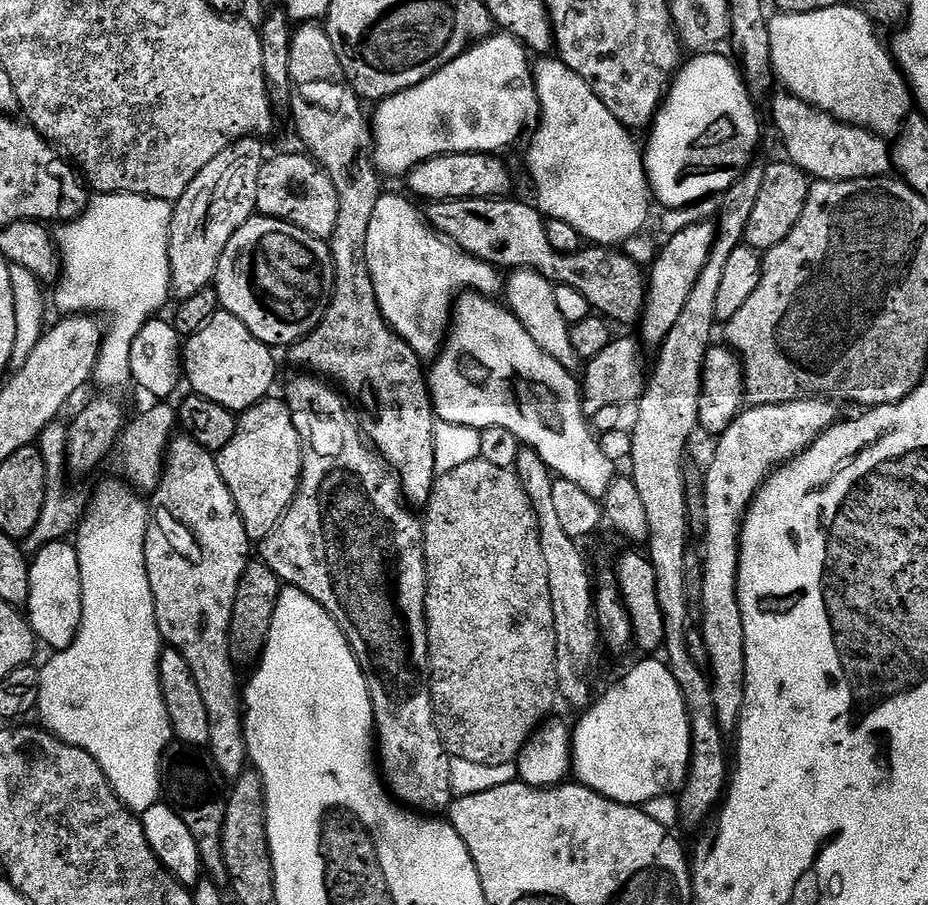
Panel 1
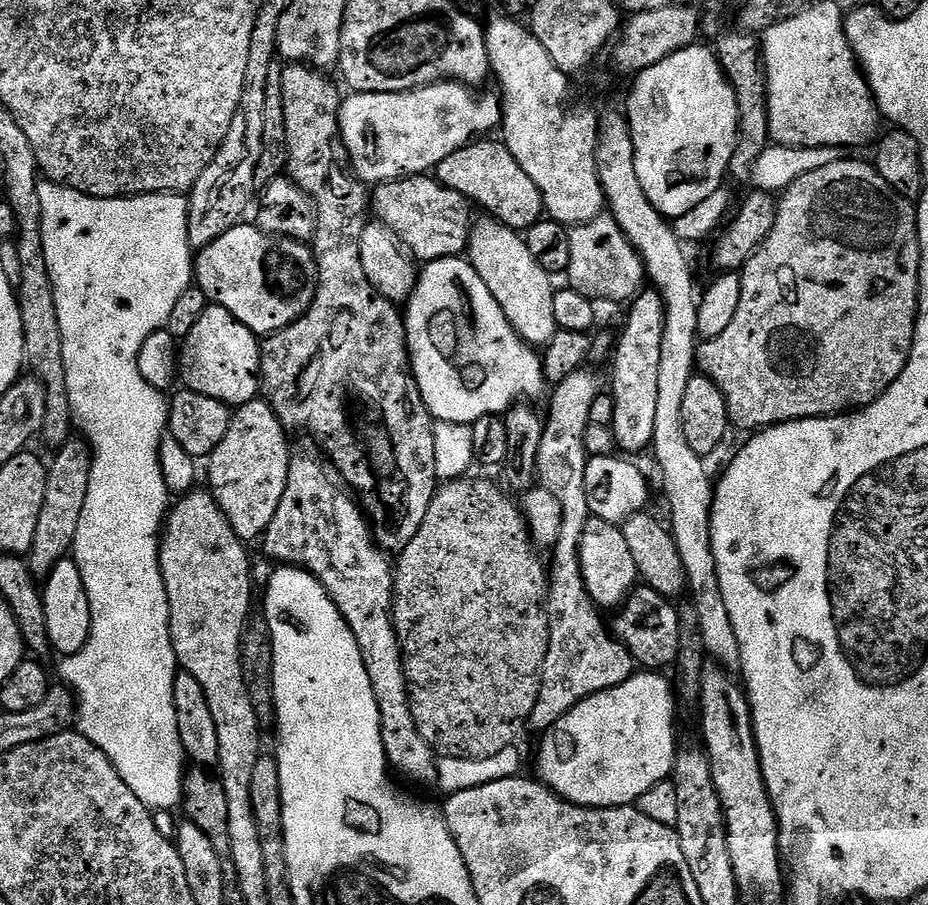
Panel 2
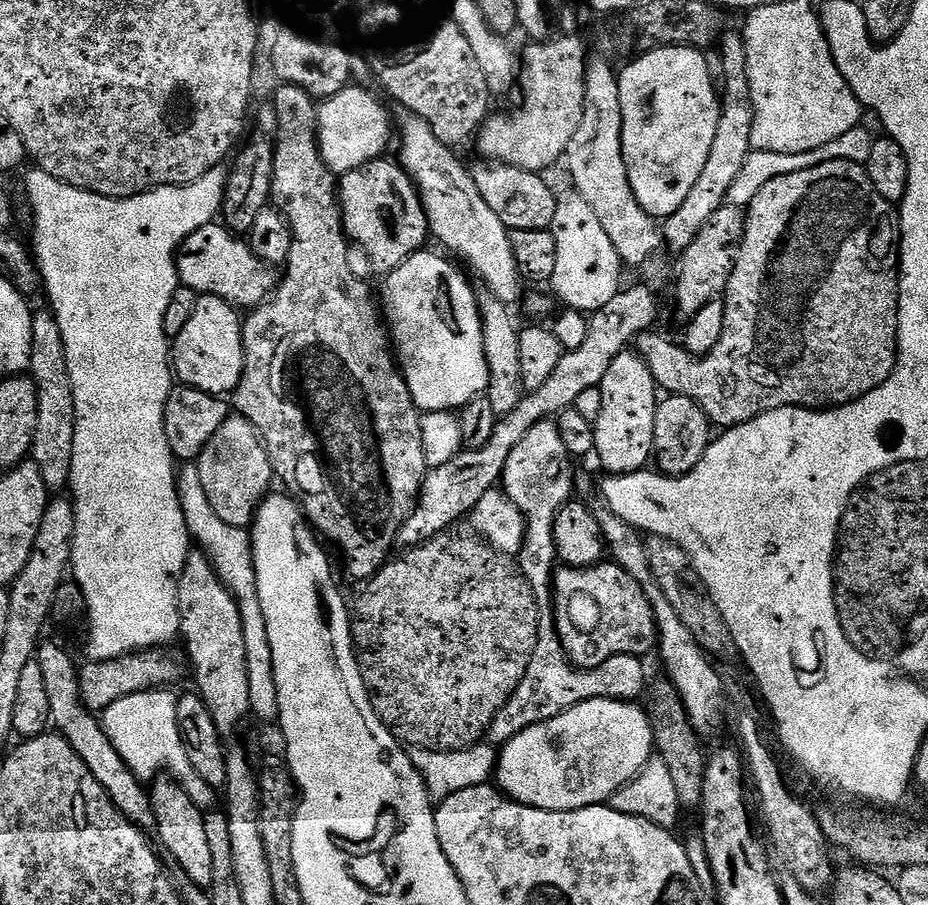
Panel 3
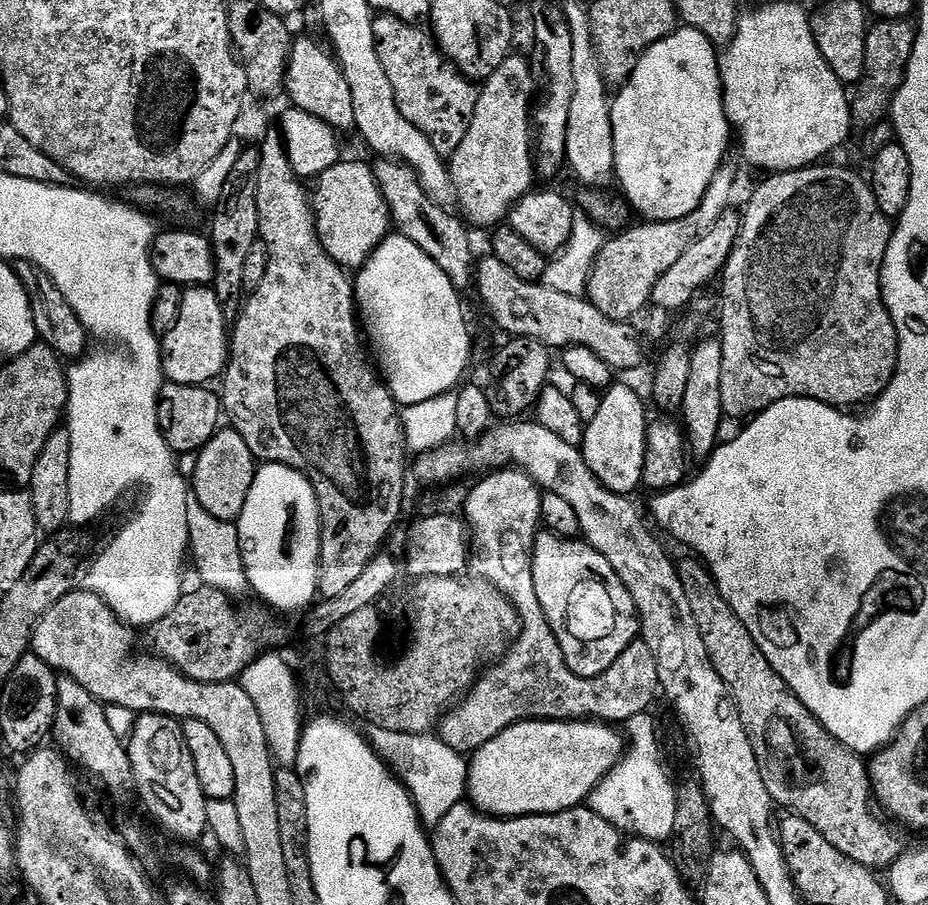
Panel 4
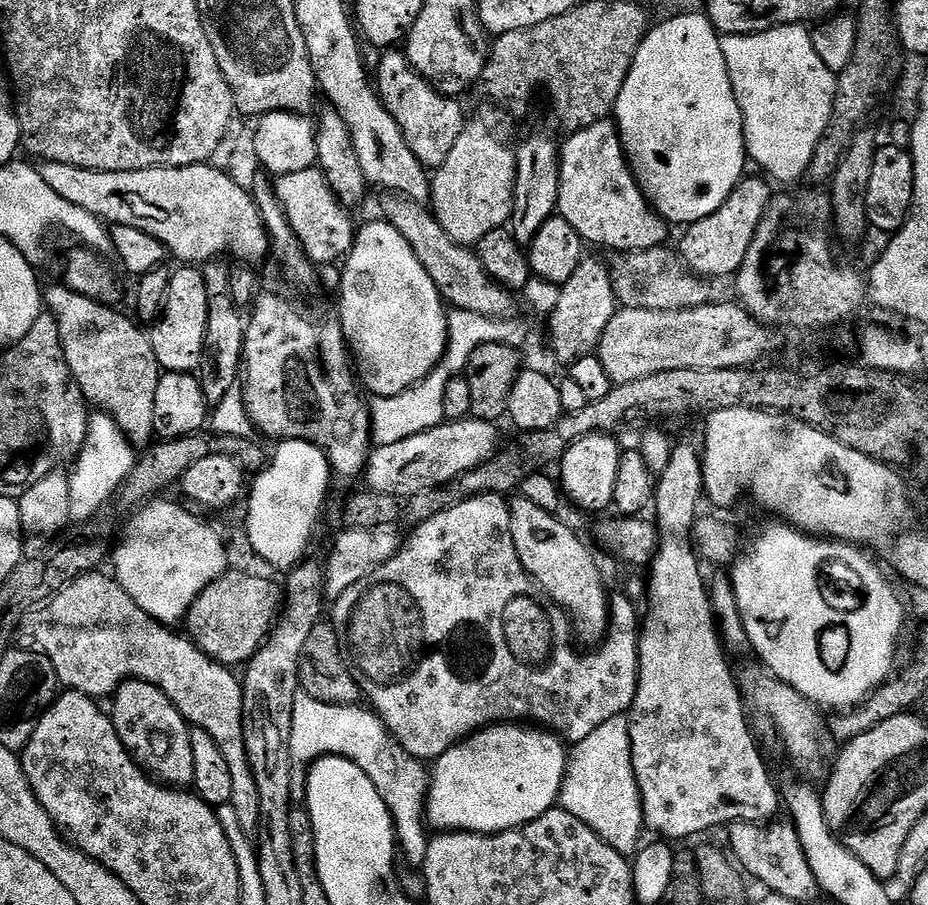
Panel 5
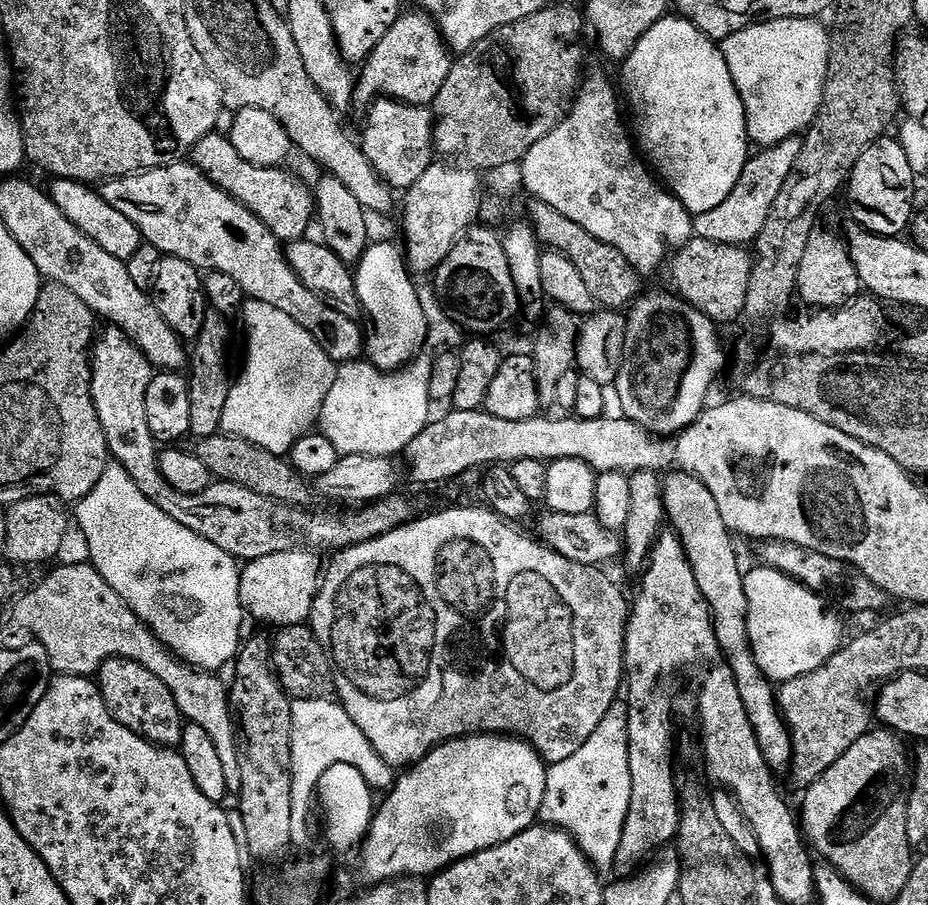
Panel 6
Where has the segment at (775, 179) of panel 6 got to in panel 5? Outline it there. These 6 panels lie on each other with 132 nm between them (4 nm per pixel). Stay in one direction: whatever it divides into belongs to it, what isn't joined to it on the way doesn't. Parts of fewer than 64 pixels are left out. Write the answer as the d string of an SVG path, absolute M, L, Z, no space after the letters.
M750 176L741 179L730 194L730 198L726 198L726 202L717 212L687 225L683 229L684 237L680 240L678 252L684 263L697 276L732 278L742 266L742 262L746 258L746 250L750 248L750 242L758 228L758 222L762 222L762 214L768 209L768 204L774 195L773 189L768 189L769 181L767 179L764 181L759 180L756 176Z

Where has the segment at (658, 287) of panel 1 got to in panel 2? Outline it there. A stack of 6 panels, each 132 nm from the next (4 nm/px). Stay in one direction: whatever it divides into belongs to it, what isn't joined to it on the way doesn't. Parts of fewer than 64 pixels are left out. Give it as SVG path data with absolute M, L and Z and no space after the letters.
M644 290L631 301L624 333L614 344L616 365L612 368L614 422L611 429L616 447L621 453L640 452L651 445L654 438L654 414L658 407L658 365L662 359L662 330L664 329L664 303L660 293Z

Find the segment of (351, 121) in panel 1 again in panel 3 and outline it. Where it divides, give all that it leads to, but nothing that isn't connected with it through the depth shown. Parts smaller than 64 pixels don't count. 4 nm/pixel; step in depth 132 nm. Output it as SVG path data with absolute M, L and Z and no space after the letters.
M281 83L279 87L280 89L277 92L275 89L274 92L274 100L276 96L274 107L278 114L278 136L276 137L276 153L274 154L272 200L282 205L284 216L290 222L292 245L290 246L290 258L283 269L282 279L279 281L274 295L260 307L251 309L243 321L244 377L241 378L240 385L236 387L234 393L234 399L236 399L236 404L234 400L234 408L239 415L245 416L253 424L258 430L258 434L263 438L275 479L279 483L281 480L286 487L297 488L301 492L298 500L313 529L325 541L333 540L336 543L337 550L344 555L344 568L354 579L367 582L388 563L393 555L392 547L397 547L402 526L416 509L416 501L420 499L420 487L424 485L424 478L430 471L422 440L422 422L420 421L422 413L410 394L408 383L404 380L404 373L400 371L400 365L394 355L390 332L386 327L386 320L382 315L382 308L377 297L375 300L371 290L368 289L369 285L360 280L358 274L354 274L350 270L350 258L348 257L350 241L344 230L344 213L340 211L338 176L326 166L320 153L320 142L316 138L318 130L317 101L308 92L293 84Z

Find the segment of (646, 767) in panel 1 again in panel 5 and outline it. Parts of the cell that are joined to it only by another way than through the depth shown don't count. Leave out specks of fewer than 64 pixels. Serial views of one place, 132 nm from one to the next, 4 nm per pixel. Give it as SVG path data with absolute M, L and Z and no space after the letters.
M516 722L481 728L479 732L473 732L467 740L446 750L446 754L442 754L434 762L430 772L429 799L426 806L427 823L433 829L436 827L436 830L489 834L521 828L522 825L537 820L551 808L557 807L564 772L568 769L568 757L565 741L551 731L541 730L536 726L521 726Z

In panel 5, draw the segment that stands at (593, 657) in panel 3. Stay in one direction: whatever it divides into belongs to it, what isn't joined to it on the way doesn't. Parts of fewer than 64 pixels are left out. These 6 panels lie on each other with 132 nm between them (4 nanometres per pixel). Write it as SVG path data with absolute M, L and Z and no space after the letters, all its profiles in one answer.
M517 495L515 499L508 506L510 530L514 538L514 550L524 571L551 603L568 613L574 625L575 639L581 645L599 645L608 634L610 592L604 589L604 576L591 550L576 537L570 525L559 520L559 515L542 510L542 506L534 506L534 502L522 495Z

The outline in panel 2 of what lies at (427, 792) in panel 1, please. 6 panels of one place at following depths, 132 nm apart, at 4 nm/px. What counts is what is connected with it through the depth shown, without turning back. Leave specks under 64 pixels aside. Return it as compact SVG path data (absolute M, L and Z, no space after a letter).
M308 438L301 440L304 441L297 448L295 445L290 452L286 490L282 490L282 502L278 502L274 522L270 522L262 537L264 552L280 560L276 562L281 565L295 566L309 572L330 594L334 606L338 606L342 618L346 618L358 642L366 674L370 674L370 686L374 686L374 698L380 711L382 746L389 769L397 777L405 776L416 784L435 785L438 778L436 769L438 756L428 745L426 738L418 734L418 726L412 713L412 701L408 699L408 675L404 672L400 640L396 637L396 628L392 624L392 587L396 581L393 561L389 553L374 543L368 517L364 515L348 485L340 477L340 471L326 459L324 453L320 451L319 444Z

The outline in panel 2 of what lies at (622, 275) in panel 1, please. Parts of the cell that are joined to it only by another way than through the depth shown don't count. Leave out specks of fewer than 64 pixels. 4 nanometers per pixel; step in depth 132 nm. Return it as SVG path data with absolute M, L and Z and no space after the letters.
M431 175L406 176L403 180L375 185L370 196L370 208L375 219L391 230L417 261L465 255L474 227L473 205L461 192L450 190Z

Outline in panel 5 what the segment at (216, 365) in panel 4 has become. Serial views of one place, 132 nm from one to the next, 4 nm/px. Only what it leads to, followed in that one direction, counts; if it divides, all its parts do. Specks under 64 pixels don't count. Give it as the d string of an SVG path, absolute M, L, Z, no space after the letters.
M180 266L172 273L170 290L166 290L164 311L150 328L154 354L164 372L195 373L200 367L206 338L206 278L196 266Z

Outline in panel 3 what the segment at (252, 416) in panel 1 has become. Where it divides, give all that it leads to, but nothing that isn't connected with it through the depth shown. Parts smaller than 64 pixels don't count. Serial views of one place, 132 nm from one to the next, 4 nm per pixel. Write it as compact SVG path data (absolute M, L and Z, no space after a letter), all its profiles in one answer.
M230 414L222 426L218 426L218 434L206 442L199 460L198 474L202 474L202 487L206 490L206 498L210 498L210 506L218 513L222 522L230 522L230 526L248 528L260 511L265 496L269 495L271 484L274 484L272 463L264 440L258 430L245 416Z

